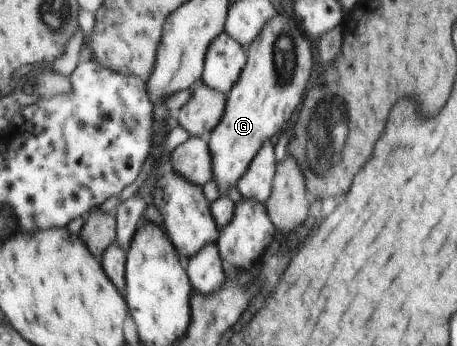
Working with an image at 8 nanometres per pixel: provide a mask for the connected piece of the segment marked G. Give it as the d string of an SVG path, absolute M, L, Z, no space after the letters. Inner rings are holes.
M274 16L247 46L248 63L228 94L226 113L209 142L214 158L214 180L221 196L230 192L247 172L259 149L287 128L295 110L302 108L307 84L313 76L313 48L296 20Z

